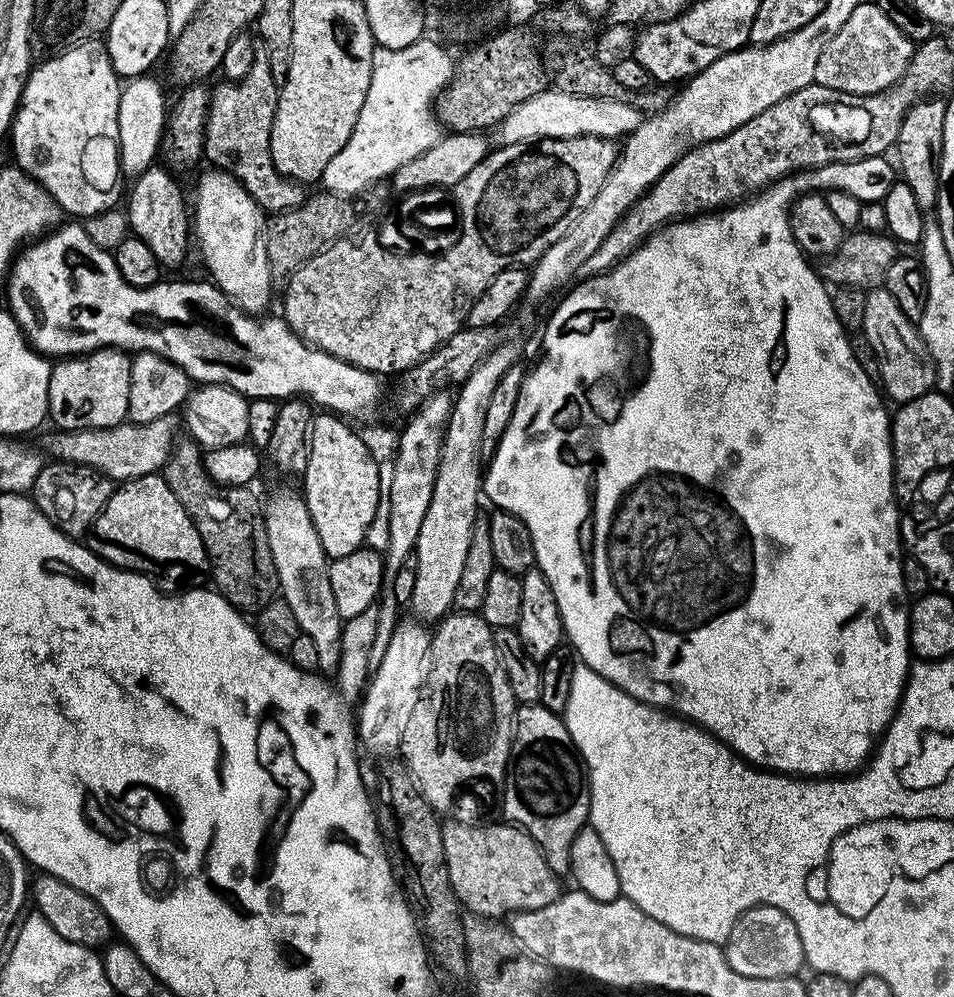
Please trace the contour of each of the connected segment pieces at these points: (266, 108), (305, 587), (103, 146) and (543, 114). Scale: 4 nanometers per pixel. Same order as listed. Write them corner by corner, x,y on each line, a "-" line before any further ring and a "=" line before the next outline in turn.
258,58
246,78
220,82
210,93
203,159
209,160
208,164
217,169
229,172
265,213
289,212
291,208
303,204
306,199
305,185
280,174
270,154
270,134
274,126
278,87
271,78
267,61
=
290,492
280,493
272,502
265,503
264,524
275,572
279,578
281,599
287,602
297,619
303,635
313,639
317,647
318,670
335,673
343,661
343,625
334,602
327,571
328,557
310,518
309,508
302,496
=
64,50
56,56
53,60
48,60
45,64
37,63
35,67
28,73
28,78
24,82
24,93
20,95
20,106
16,109
16,116
12,120
10,129
10,141
12,140
12,152
16,155
14,160
15,167
23,170
27,176
33,176
40,185
43,186
48,193
54,198
54,202
58,202
58,206
65,213
68,212
69,217
72,218
87,218
98,214
107,208
117,207
119,198
122,196
122,188
116,183
122,180
120,171
120,154
119,154
119,128
118,128
118,110
120,93
122,89
121,77
117,76
116,71
112,68
112,63
108,57
107,51
100,50
100,52
80,52
84,50
=
548,88
520,103
497,125
499,145
535,142
539,139
568,140
570,137
596,136
604,139
621,139
637,129
644,114
634,106
618,100
578,98

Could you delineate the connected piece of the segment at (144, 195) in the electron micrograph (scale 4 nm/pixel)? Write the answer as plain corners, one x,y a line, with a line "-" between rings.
151,166
131,181
132,189
126,192
128,227
131,235
139,236
150,250
154,250
154,258
158,258
161,266
176,268
188,248
188,238
190,242
190,208
187,203
184,205
184,192
171,176
173,173
167,167
158,167

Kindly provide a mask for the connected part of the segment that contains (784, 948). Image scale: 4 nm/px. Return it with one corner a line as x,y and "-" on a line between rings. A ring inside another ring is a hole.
757,904
736,919
728,939
722,945
726,962
730,968
746,978
777,980
787,976
795,977
806,961
802,950
802,938
798,938
798,926
782,910
769,904

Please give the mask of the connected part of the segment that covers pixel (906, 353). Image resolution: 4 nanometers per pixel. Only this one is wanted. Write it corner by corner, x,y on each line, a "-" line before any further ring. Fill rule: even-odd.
882,286
871,289
866,295
862,335
868,339
878,358
878,384
889,401
896,400
897,405
902,405
914,398
922,398
922,394
937,387
936,363
920,337
919,327
902,314
902,306
898,306
898,302
894,302
892,295

